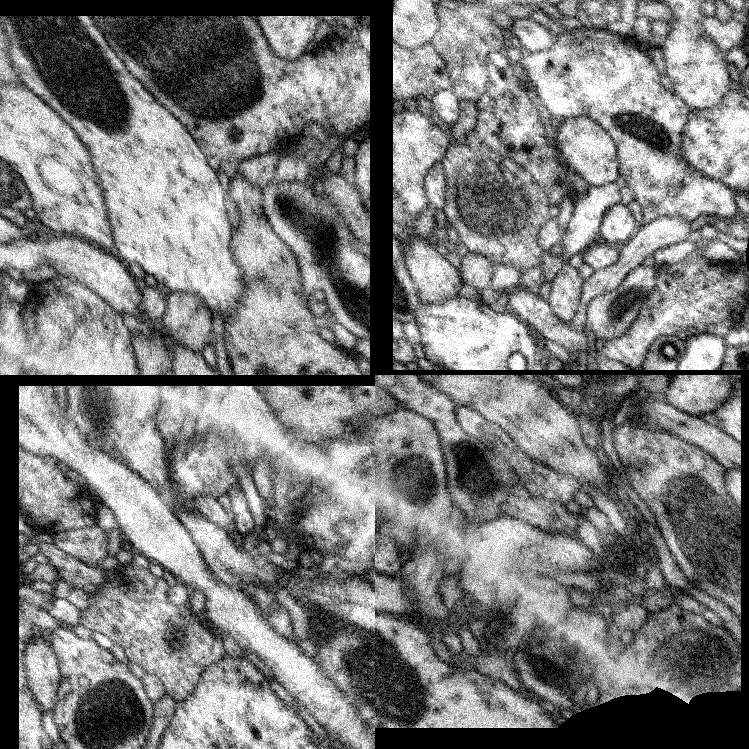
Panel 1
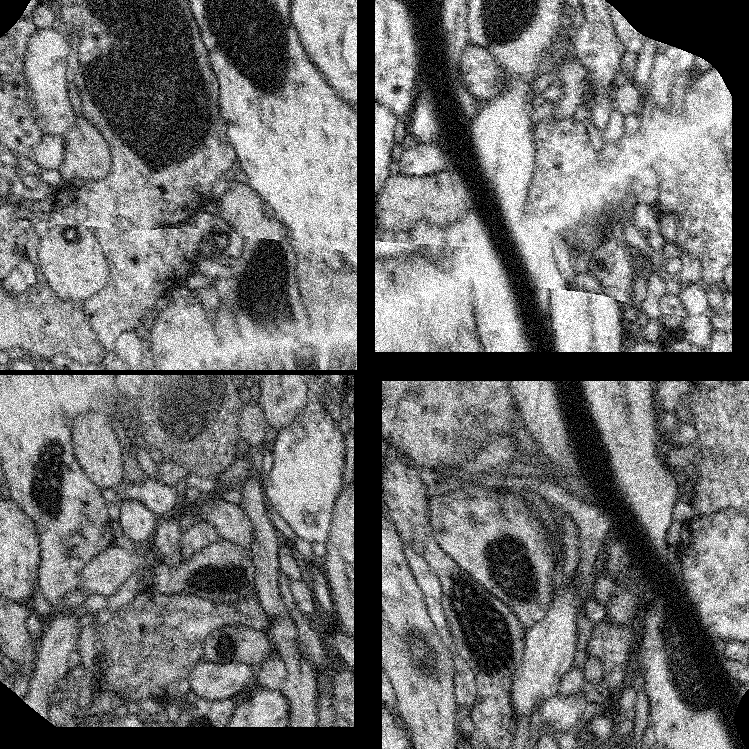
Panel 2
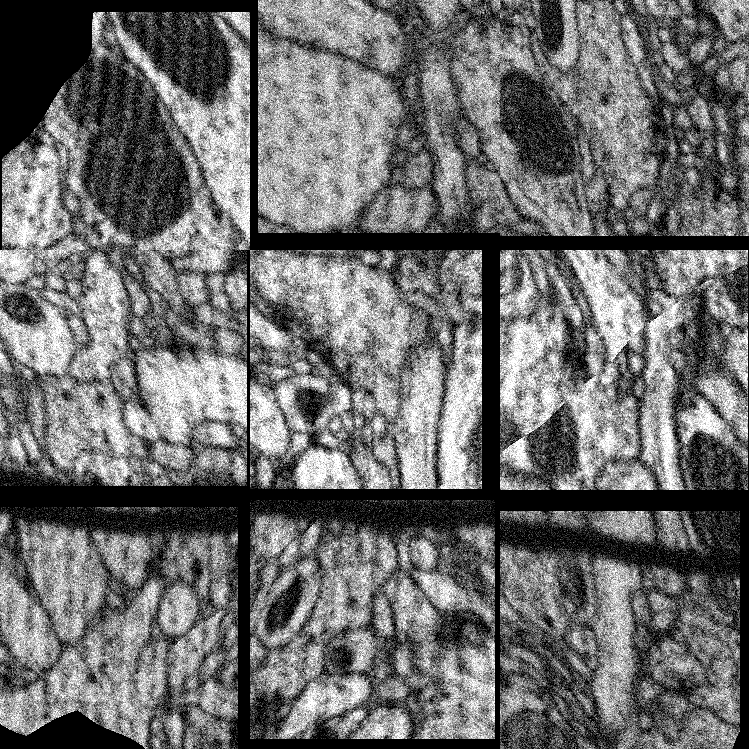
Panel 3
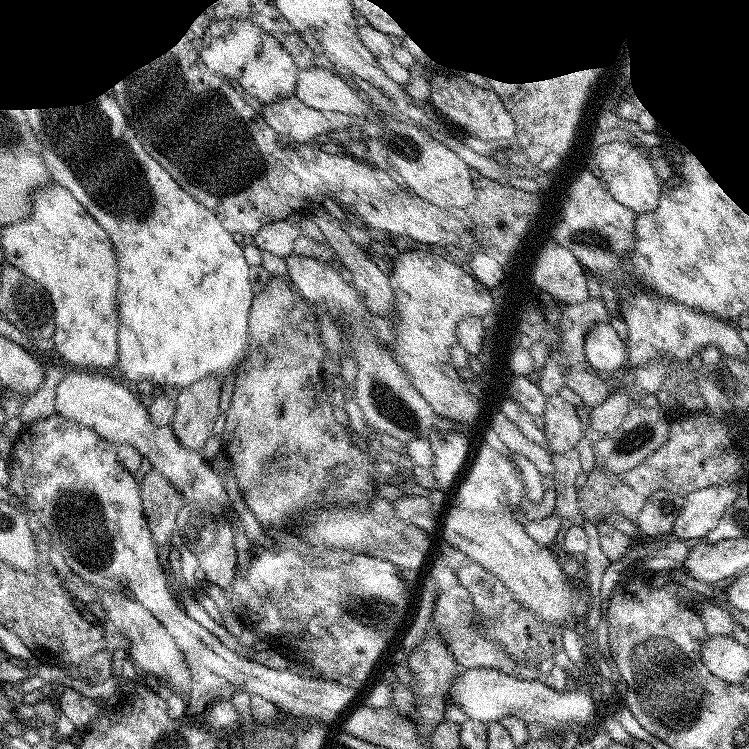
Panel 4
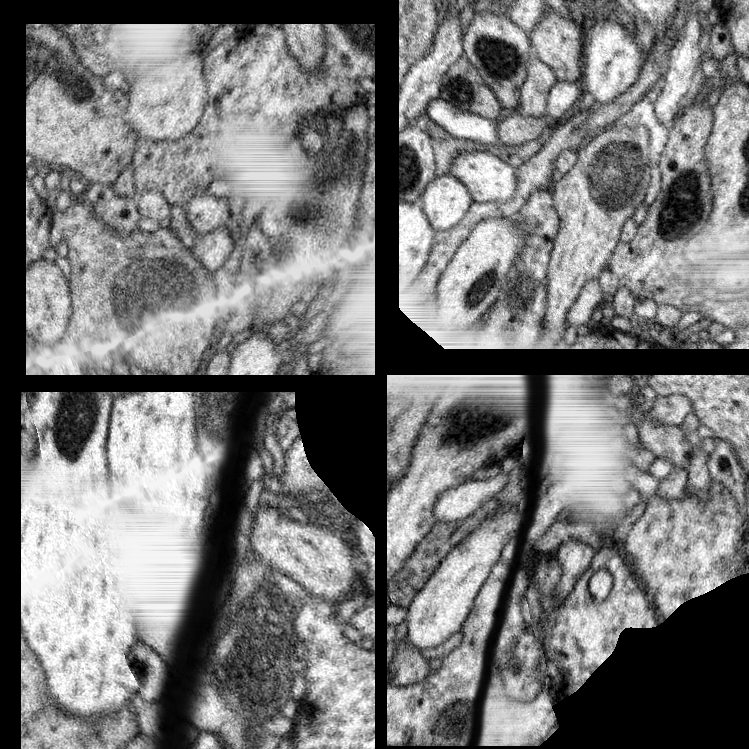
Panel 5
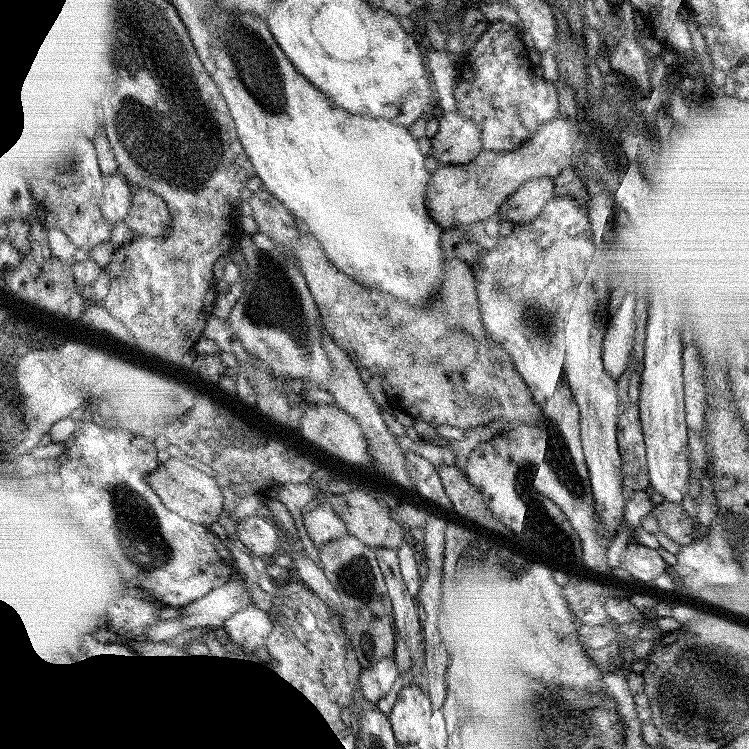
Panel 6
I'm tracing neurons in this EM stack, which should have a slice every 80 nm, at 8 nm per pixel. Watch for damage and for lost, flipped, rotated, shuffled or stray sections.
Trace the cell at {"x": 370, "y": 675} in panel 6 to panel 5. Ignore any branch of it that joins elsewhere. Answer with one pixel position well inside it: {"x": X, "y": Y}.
{"x": 458, "y": 123}

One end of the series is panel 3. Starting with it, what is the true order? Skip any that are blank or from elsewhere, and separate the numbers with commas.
3, 4, 1, 2, 6, 5

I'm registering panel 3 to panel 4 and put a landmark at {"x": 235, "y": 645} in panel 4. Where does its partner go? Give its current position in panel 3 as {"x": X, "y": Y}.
{"x": 592, "y": 349}

